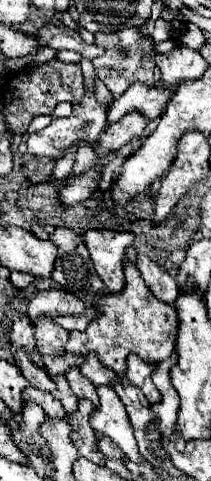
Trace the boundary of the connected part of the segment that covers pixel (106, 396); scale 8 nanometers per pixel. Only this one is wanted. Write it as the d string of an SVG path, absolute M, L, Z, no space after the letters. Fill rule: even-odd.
M111 385L97 387L97 395L99 395L99 405L91 413L91 421L89 421L91 427L107 435L111 441L115 441L131 461L141 463L143 457L137 449L137 441L133 437L133 429L125 405L121 403L121 399L117 397Z

